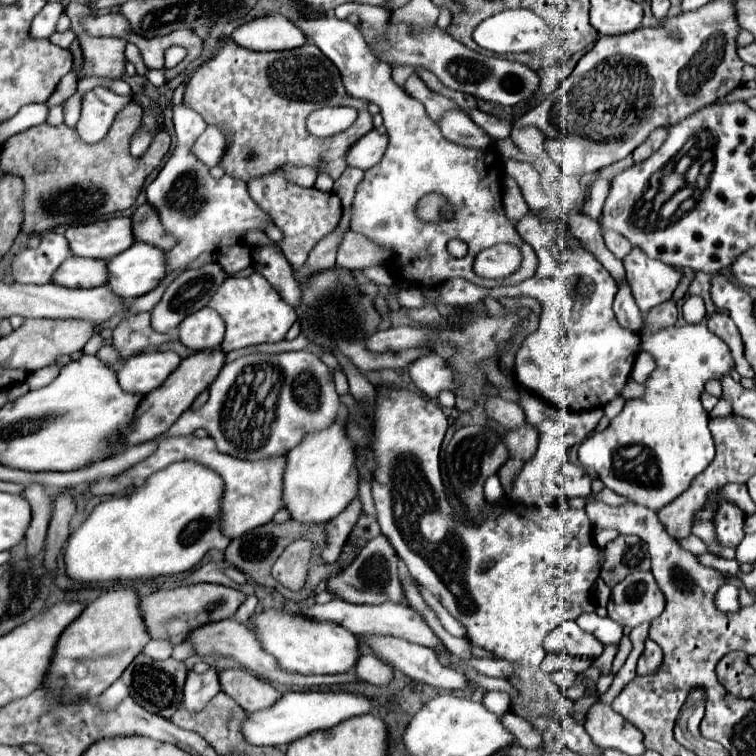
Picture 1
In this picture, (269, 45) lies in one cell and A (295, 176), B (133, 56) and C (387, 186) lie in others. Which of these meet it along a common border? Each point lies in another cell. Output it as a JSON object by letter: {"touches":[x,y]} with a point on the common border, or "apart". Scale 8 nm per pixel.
{"A":"apart","B":"apart","C":{"touches":[300,28]}}

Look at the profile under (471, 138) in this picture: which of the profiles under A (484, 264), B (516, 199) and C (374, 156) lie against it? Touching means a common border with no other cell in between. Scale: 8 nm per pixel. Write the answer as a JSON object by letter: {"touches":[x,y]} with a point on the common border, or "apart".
{"A":"apart","B":"apart","C":"apart"}

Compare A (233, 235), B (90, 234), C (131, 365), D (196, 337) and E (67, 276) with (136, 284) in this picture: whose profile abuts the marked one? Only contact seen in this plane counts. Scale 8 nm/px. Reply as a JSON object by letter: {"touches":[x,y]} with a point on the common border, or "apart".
{"A":{"touches":[165,264]},"B":{"touches":[120,252]},"C":"apart","D":"apart","E":{"touches":[106,272]}}

